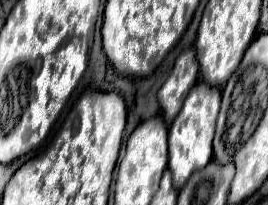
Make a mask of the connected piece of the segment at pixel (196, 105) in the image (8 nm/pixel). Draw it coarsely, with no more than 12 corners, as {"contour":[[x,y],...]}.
{"contour":[[198,81],[168,131],[176,189],[212,161],[220,89]]}

